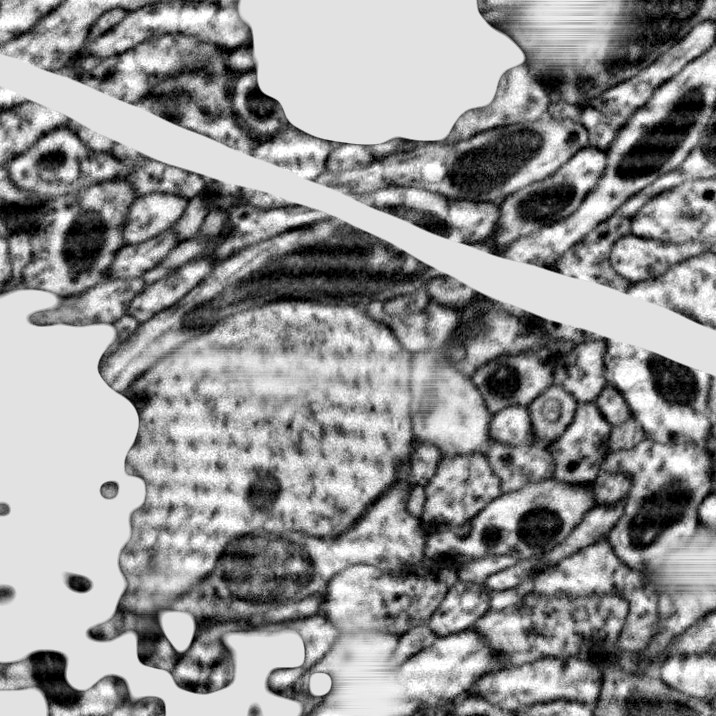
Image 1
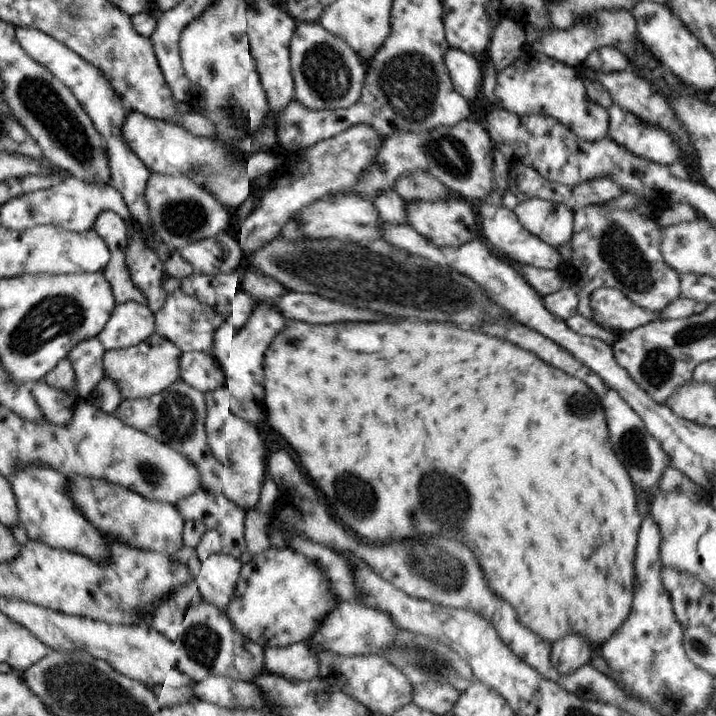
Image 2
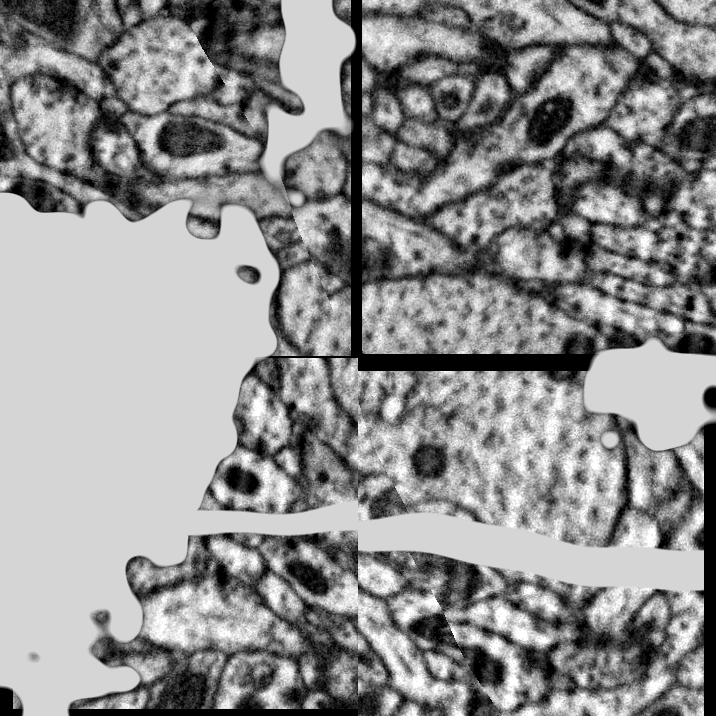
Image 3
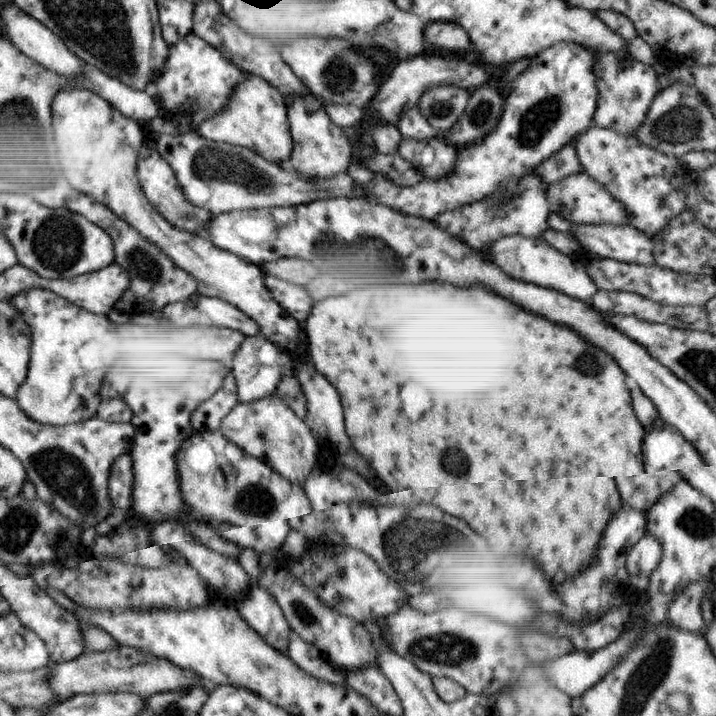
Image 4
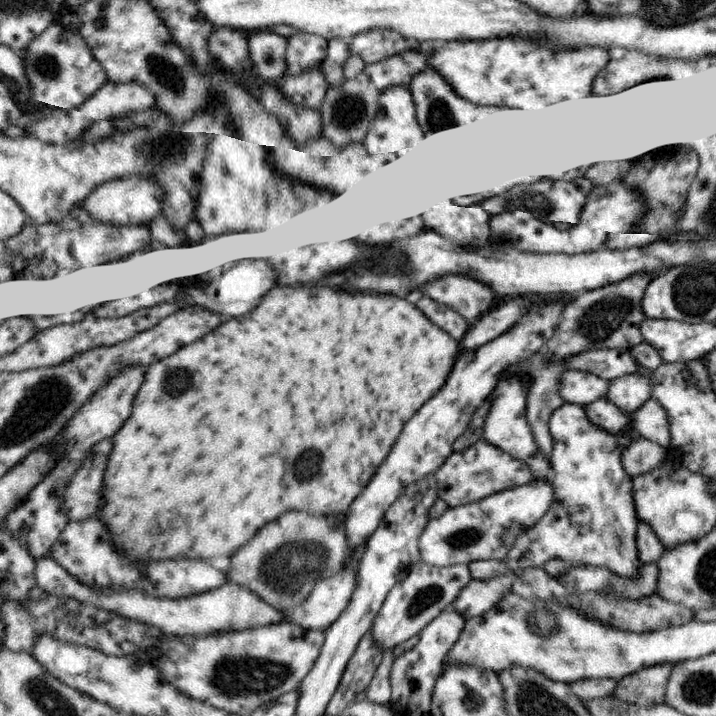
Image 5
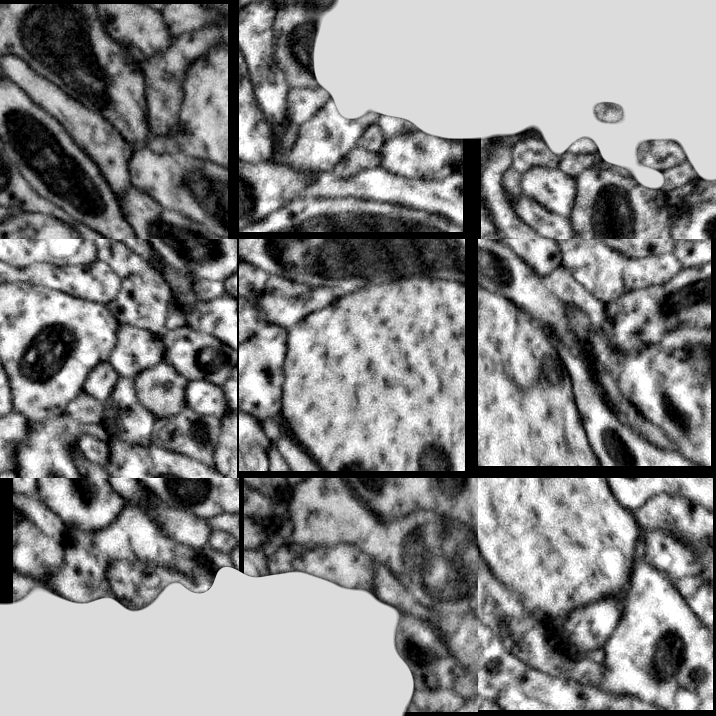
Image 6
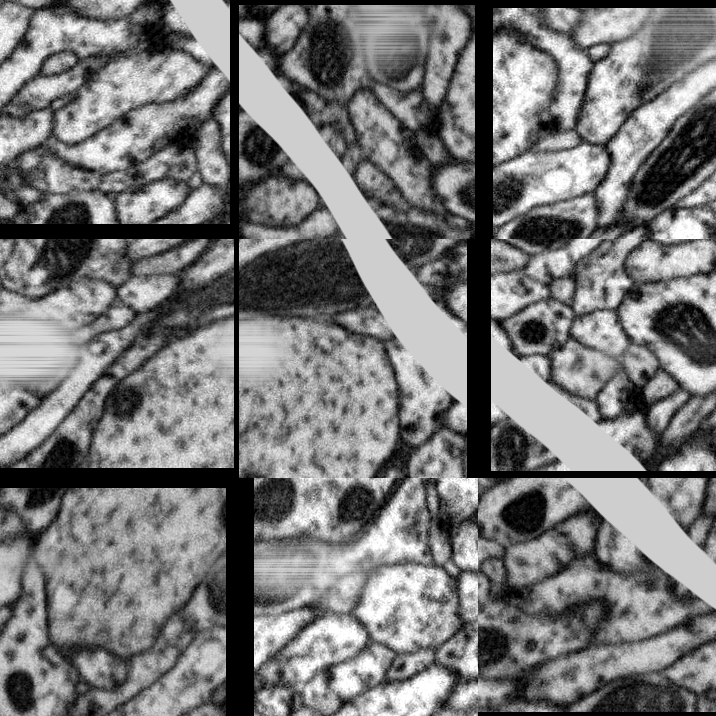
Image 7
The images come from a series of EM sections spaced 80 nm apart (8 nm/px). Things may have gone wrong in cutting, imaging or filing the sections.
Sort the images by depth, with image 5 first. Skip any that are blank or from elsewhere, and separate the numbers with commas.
5, 3, 4, 1, 6, 7, 2

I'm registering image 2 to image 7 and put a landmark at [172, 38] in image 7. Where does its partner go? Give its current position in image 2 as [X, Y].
[514, 51]

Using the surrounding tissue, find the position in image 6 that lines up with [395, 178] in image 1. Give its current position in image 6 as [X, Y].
[312, 187]

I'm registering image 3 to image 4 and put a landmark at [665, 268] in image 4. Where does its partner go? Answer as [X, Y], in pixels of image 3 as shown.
[656, 258]

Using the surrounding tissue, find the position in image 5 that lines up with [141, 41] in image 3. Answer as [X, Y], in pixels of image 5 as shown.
[555, 42]

